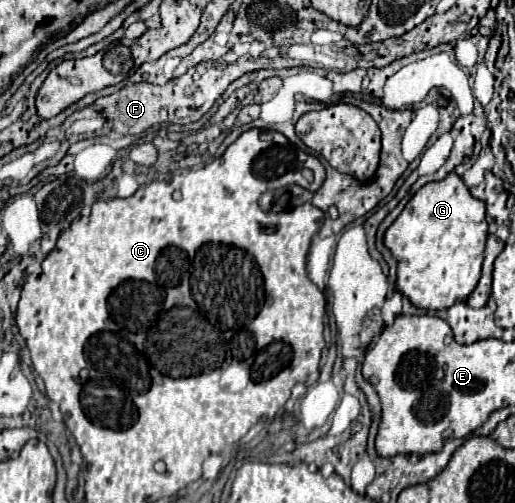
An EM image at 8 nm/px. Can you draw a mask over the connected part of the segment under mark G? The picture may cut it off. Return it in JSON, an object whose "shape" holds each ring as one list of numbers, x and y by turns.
{"shape":[[449,174,445,180,425,184,385,232,385,246,397,260,397,290,405,294,417,308,425,310,443,310,455,302,465,302,481,278,483,250,489,235,485,216,485,202,473,198,457,174]]}

